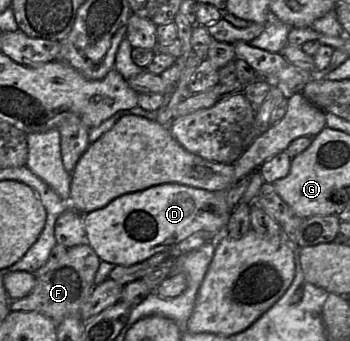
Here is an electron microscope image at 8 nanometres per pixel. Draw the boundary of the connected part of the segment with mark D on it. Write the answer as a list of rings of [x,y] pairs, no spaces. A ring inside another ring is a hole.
[[[164,183],[121,195],[106,206],[83,214],[86,243],[101,261],[130,266],[172,247],[198,232],[224,234],[233,210],[227,204],[228,189],[208,191],[178,183]]]

